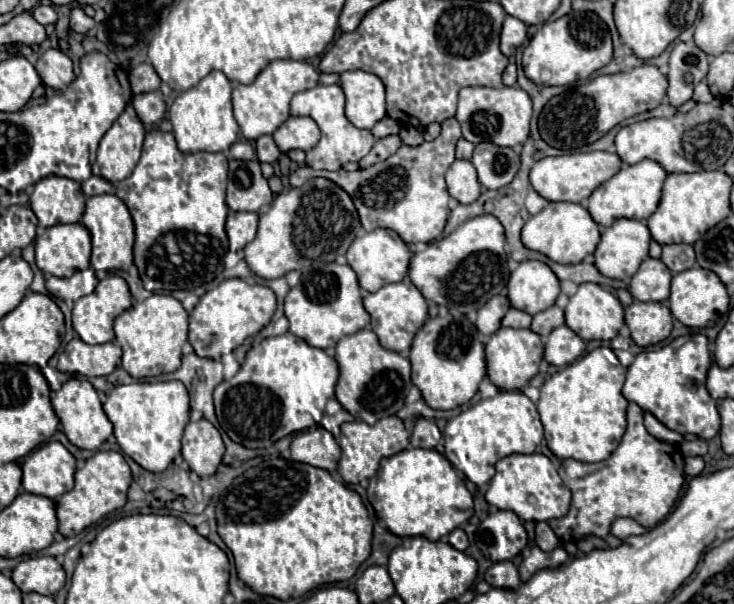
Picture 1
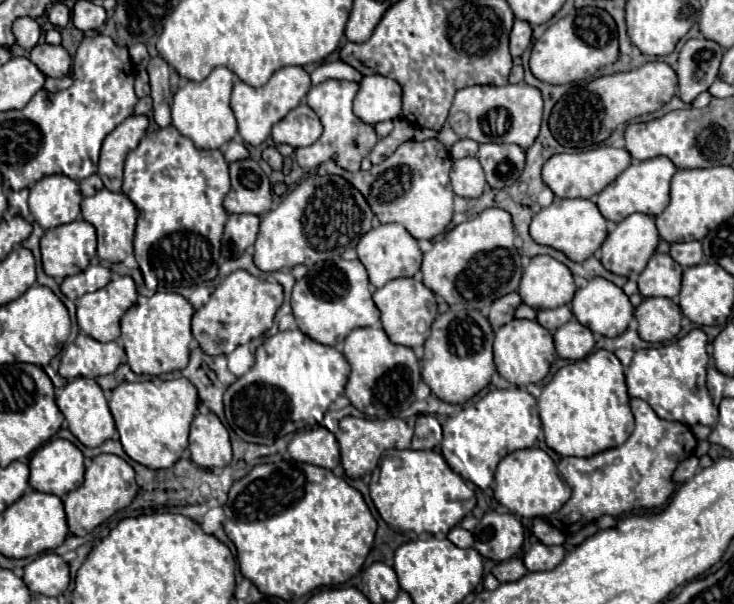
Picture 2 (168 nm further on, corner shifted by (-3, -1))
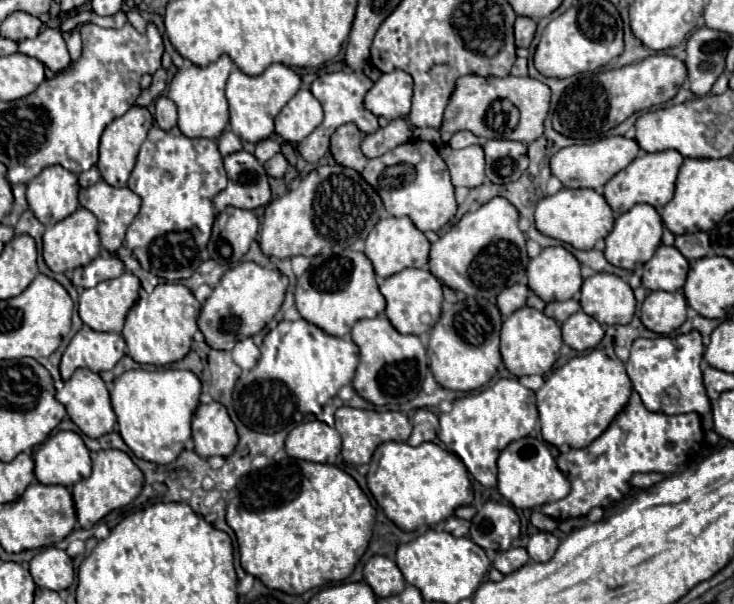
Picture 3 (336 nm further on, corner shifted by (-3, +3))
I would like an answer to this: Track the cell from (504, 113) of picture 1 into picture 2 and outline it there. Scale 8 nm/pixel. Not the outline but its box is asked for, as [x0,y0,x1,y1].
[438,83,542,151]

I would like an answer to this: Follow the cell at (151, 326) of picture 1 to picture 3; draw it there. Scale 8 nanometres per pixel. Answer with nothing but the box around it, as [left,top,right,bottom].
[122,283,200,365]

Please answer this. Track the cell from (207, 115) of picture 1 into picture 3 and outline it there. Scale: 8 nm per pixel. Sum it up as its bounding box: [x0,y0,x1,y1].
[168,55,232,139]

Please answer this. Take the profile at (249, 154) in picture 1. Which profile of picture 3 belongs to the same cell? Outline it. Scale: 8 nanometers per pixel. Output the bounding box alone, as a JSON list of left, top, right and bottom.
[218,129,242,157]

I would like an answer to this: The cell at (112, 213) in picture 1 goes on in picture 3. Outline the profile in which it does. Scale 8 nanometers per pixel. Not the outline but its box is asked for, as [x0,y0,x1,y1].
[80,179,140,253]

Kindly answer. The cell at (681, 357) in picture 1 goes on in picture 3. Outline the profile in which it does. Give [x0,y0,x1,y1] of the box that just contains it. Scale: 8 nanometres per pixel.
[626,331,710,415]

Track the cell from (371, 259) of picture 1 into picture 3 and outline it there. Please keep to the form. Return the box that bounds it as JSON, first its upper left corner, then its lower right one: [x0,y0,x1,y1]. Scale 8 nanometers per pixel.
[364,217,430,277]

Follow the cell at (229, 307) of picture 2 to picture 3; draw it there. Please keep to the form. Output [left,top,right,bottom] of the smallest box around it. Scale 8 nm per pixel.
[198,261,288,351]

